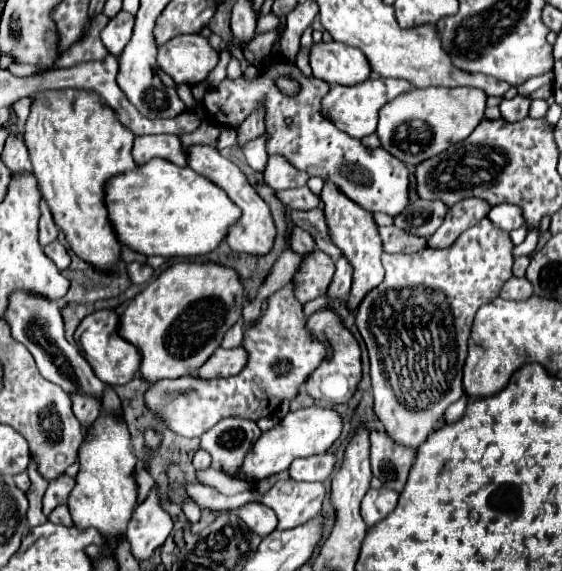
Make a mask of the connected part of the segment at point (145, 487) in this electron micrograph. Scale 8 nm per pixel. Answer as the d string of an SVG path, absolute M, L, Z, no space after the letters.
M146 471L138 473L138 475L136 475L136 481L138 481L138 503L140 503L140 501L150 493L154 481L152 481L152 477L150 477Z

